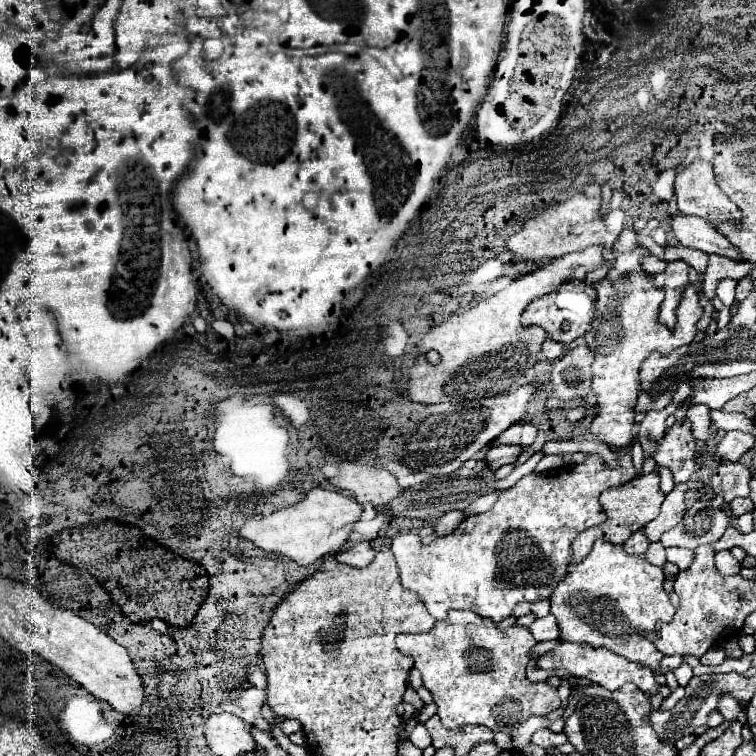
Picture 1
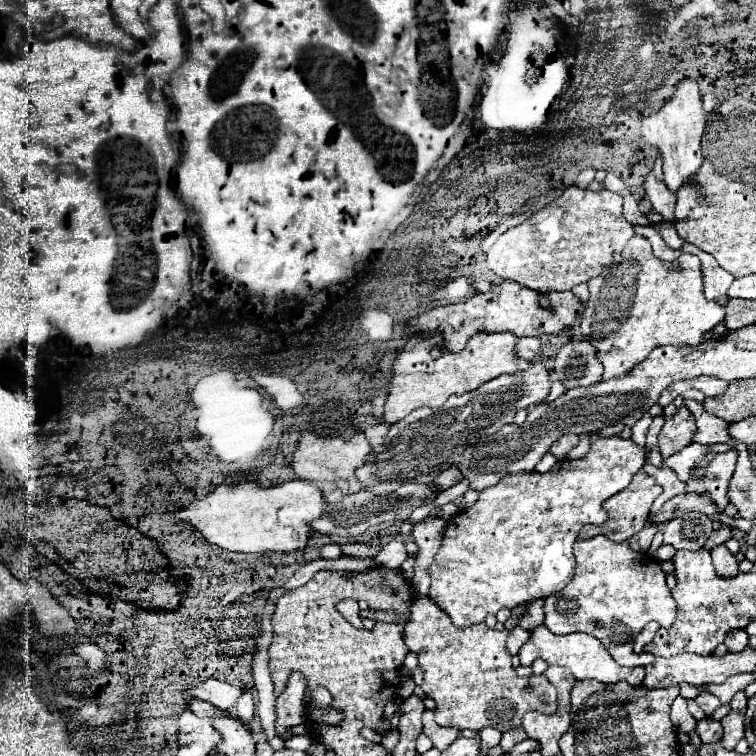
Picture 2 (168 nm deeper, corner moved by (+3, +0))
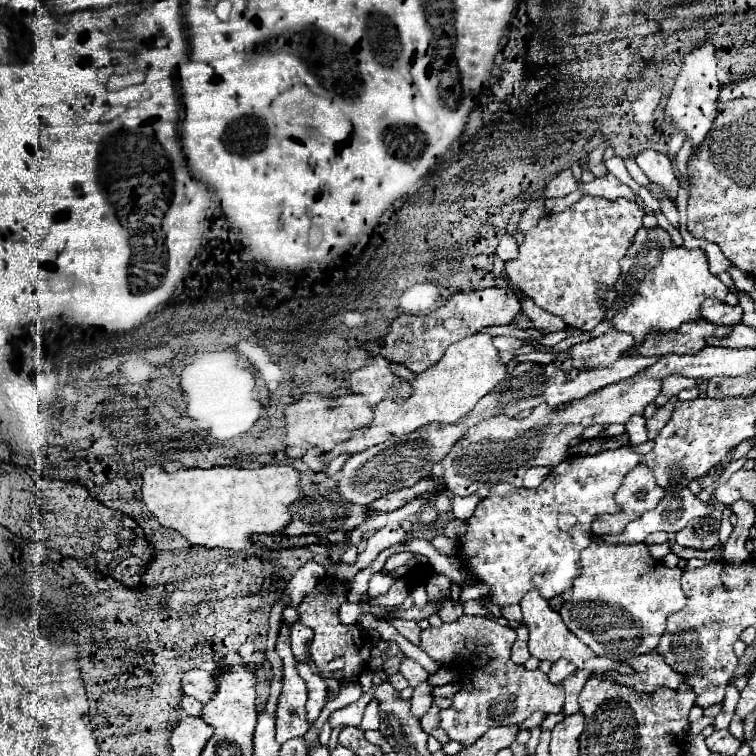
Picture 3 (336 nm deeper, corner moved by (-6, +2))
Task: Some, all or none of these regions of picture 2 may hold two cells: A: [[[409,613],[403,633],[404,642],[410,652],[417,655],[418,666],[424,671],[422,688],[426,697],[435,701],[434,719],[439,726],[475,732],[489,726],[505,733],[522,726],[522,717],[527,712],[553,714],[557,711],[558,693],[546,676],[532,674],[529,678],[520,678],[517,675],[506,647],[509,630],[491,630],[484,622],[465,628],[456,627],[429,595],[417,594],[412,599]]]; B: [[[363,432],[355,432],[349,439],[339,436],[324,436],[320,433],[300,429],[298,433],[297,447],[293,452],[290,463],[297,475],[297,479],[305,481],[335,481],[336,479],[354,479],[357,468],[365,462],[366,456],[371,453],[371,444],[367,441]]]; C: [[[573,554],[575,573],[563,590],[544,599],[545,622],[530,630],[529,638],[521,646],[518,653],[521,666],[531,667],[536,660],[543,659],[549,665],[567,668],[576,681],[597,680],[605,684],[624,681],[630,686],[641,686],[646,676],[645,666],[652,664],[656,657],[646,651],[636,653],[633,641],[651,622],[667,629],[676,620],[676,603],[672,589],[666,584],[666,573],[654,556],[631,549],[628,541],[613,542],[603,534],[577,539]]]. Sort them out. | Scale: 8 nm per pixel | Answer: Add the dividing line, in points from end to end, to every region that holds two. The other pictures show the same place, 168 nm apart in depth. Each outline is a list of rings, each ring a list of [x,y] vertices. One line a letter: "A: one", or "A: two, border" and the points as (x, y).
A: one
B: one
C: two, border (543, 624), (554, 633), (563, 635), (576, 631), (589, 633), (621, 665), (644, 667)

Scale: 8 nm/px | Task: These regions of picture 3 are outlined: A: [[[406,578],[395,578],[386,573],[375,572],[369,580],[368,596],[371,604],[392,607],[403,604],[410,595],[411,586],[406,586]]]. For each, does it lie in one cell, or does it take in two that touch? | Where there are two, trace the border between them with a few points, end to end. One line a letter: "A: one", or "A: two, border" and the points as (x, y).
A: two, border (396, 578), (383, 594), (370, 601)

